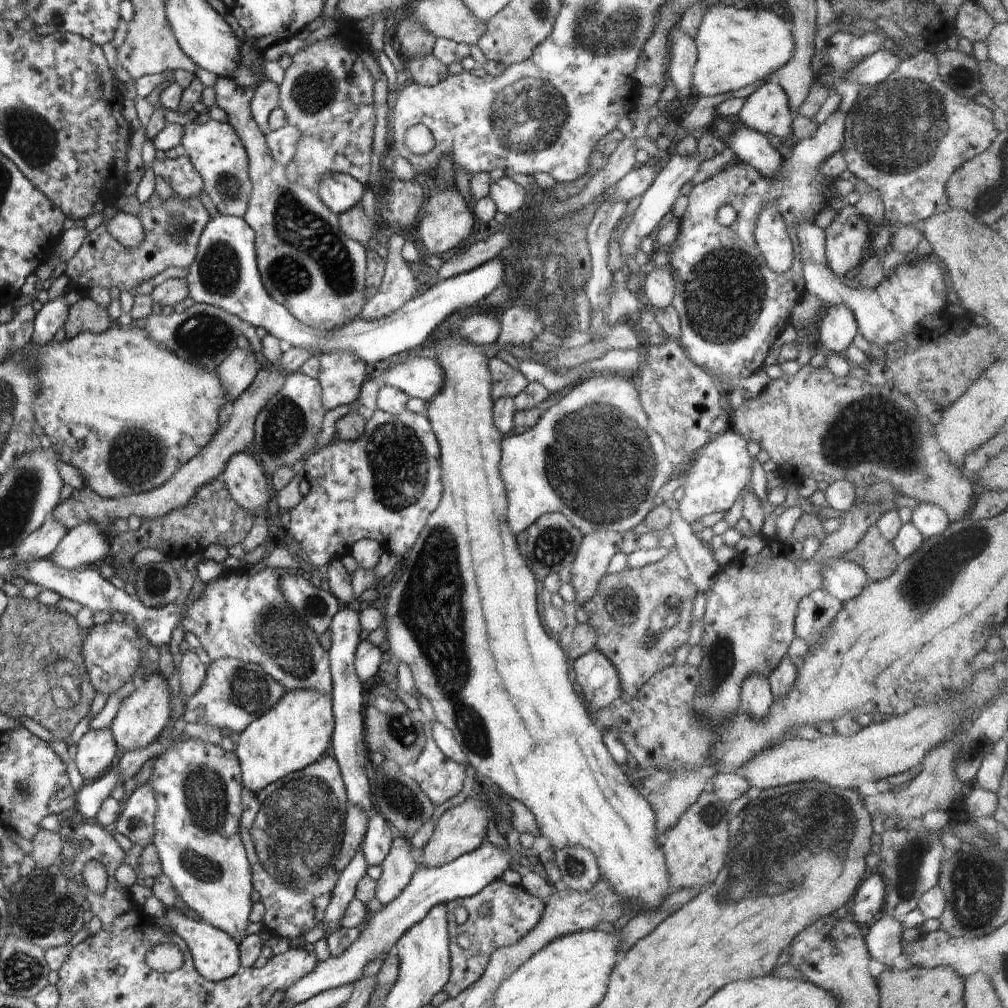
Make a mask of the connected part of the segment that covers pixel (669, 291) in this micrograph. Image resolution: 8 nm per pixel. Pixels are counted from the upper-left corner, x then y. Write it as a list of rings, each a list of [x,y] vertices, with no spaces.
[[[669,265],[655,267],[644,280],[640,297],[643,303],[652,306],[655,311],[671,305],[674,298],[674,277]]]

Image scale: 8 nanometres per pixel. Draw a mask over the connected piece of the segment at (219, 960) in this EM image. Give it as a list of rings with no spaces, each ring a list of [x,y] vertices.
[[[172,908],[165,910],[165,917],[173,932],[186,942],[193,966],[202,978],[212,982],[221,982],[242,970],[238,950],[239,944],[232,936],[226,935],[226,932],[222,932],[222,930],[218,930],[218,928],[214,928],[204,921],[192,920],[192,918],[188,918],[182,912],[172,910]]]

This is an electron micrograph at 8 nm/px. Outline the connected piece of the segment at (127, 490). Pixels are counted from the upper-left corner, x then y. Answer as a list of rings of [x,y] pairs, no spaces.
[[[117,325],[100,334],[84,332],[81,335],[74,336],[73,339],[66,339],[65,342],[50,343],[38,355],[35,354],[35,357],[38,360],[38,377],[41,378],[41,392],[35,403],[35,410],[38,424],[44,429],[44,435],[48,436],[52,443],[49,451],[56,460],[80,470],[84,485],[100,497],[112,499],[123,495],[149,492],[158,486],[162,486],[166,480],[170,480],[170,476],[174,476],[174,472],[177,472],[178,468],[197,456],[198,452],[201,452],[202,448],[210,443],[214,432],[218,430],[220,408],[229,409],[232,404],[228,402],[228,398],[224,394],[224,388],[222,388],[222,384],[216,376],[216,371],[208,372],[200,366],[184,362],[182,358],[178,358],[176,354],[172,354],[170,350],[160,346],[158,342],[154,342],[144,328]]]

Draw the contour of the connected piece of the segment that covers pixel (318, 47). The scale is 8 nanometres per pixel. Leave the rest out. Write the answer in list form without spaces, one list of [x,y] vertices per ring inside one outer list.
[[[336,31],[327,38],[300,48],[285,71],[284,82],[279,86],[279,107],[286,114],[287,125],[295,126],[300,132],[293,159],[298,172],[297,183],[319,196],[318,180],[322,180],[322,176],[326,174],[336,172],[352,176],[369,187],[375,129],[375,80],[364,66],[364,61],[360,60],[360,56],[348,47],[344,38],[337,35]]]

